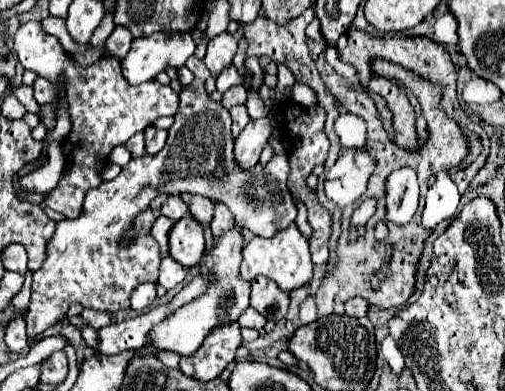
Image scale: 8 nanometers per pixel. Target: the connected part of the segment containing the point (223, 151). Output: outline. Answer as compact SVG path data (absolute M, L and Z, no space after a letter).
M189 56L185 66L195 74L195 82L181 92L179 110L169 128L165 148L153 156L133 158L117 178L87 192L79 218L57 222L55 234L47 244L47 258L33 274L31 304L25 316L29 348L37 344L37 336L51 328L73 302L91 310L129 310L131 292L139 284L157 282L161 250L155 238L151 234L139 234L127 240L127 232L135 228L135 216L139 216L157 194L179 196L189 192L205 196L213 204L225 204L235 224L265 238L295 220L297 206L287 188L287 152L271 138L275 150L273 158L265 166L255 164L251 172L245 172L233 156L235 138L231 134L229 110L221 106L221 102L209 100L203 88L203 80L207 80L211 72L197 56Z

